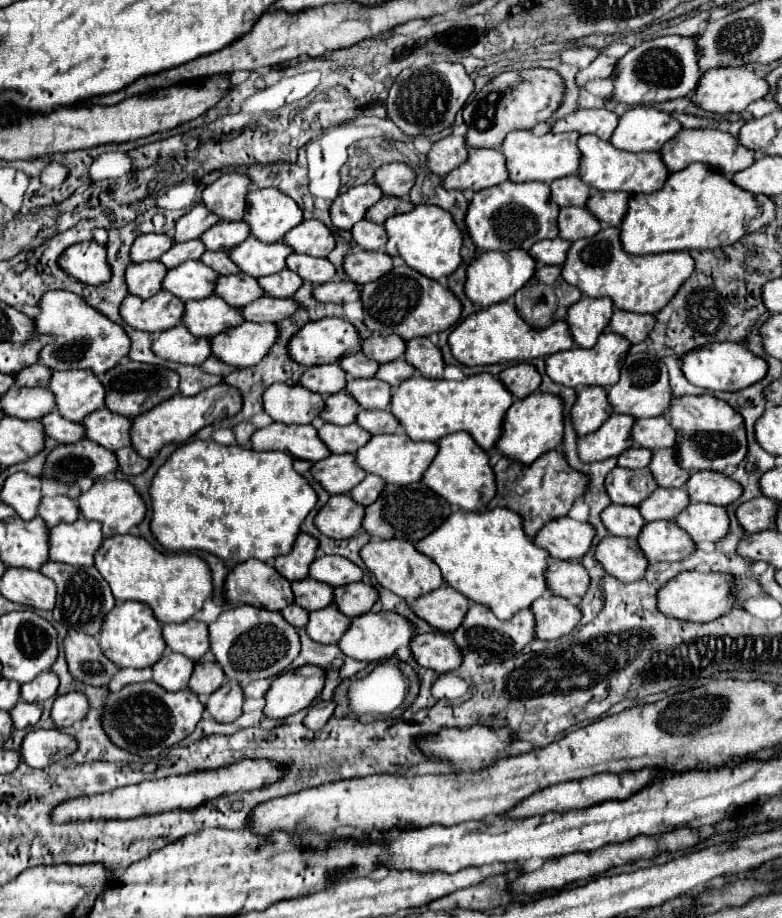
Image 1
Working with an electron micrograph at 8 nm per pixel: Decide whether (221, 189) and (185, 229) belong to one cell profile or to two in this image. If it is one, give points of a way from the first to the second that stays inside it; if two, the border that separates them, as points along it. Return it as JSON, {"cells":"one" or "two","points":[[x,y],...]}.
{"cells":"two","points":[[200,202],[203,205],[205,205],[205,207],[207,207],[209,211],[215,212],[220,217],[220,220]]}

